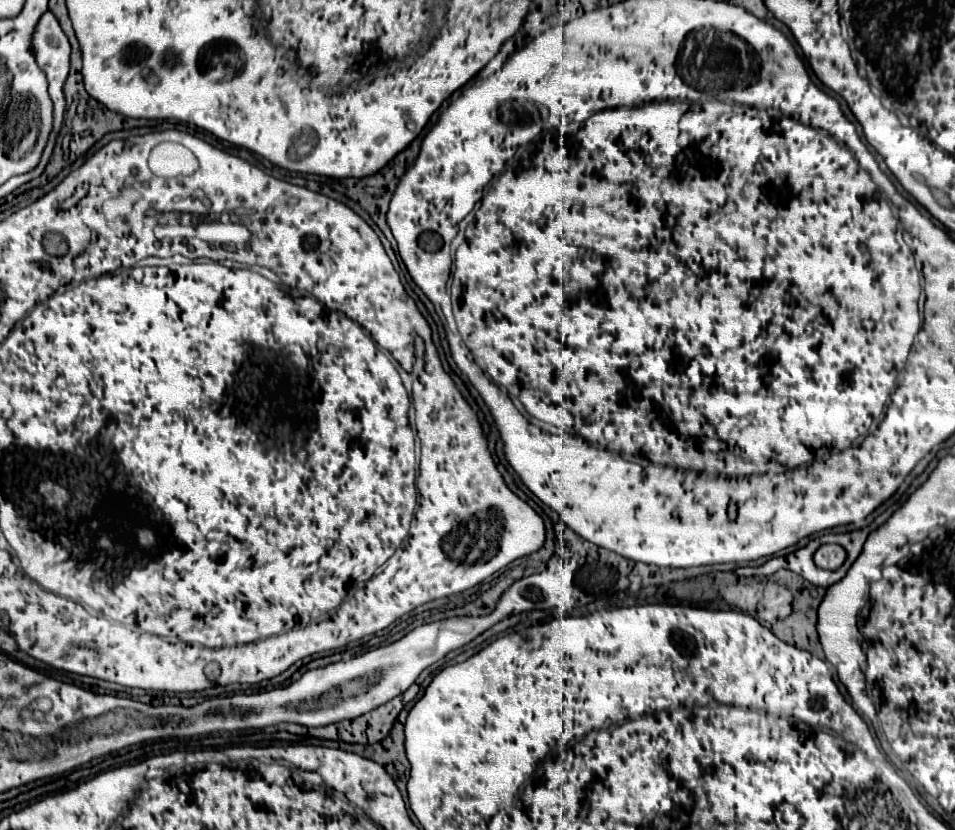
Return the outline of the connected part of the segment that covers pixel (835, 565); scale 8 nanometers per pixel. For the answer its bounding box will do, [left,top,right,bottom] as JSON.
[814,544,846,570]

